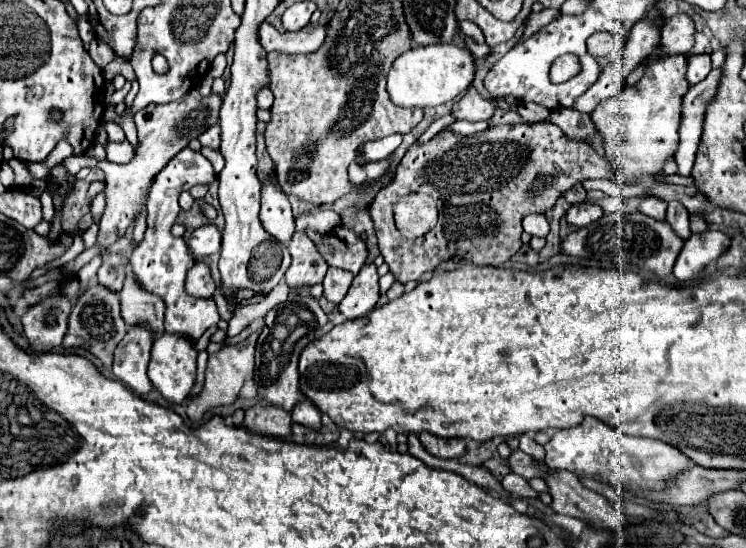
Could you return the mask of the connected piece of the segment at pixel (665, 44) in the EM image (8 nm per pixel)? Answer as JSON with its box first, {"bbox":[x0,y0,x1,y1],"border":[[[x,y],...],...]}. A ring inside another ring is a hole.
{"bbox":[660,13,696,55],"border":[[[676,13],[668,17],[662,27],[662,41],[660,41],[662,51],[686,55],[694,45],[694,33],[696,33],[696,27],[690,15]]]}

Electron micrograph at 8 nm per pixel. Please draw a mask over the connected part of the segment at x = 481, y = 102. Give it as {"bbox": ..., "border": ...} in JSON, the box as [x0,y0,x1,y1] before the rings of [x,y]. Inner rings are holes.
{"bbox":[450,85,494,121],"border":[[[472,85],[466,89],[464,95],[454,103],[450,115],[456,121],[488,121],[494,113],[494,101],[484,99]]]}

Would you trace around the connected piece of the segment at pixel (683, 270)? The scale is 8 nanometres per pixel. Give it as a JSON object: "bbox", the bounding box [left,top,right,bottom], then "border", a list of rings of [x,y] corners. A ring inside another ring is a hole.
{"bbox":[674,229,730,283],"border":[[[708,229],[704,233],[690,235],[674,265],[676,279],[680,283],[694,279],[706,265],[718,259],[728,249],[728,245],[730,245],[730,237],[722,231]]]}

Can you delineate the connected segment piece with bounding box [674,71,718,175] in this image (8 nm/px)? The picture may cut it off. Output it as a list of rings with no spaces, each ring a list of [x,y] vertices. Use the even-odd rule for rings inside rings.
[[[714,71],[710,75],[692,85],[682,101],[682,123],[680,123],[680,143],[676,149],[676,163],[680,175],[690,175],[696,149],[702,135],[702,123],[704,123],[704,105],[708,99],[714,97],[714,89],[718,85],[718,77],[714,77]]]

